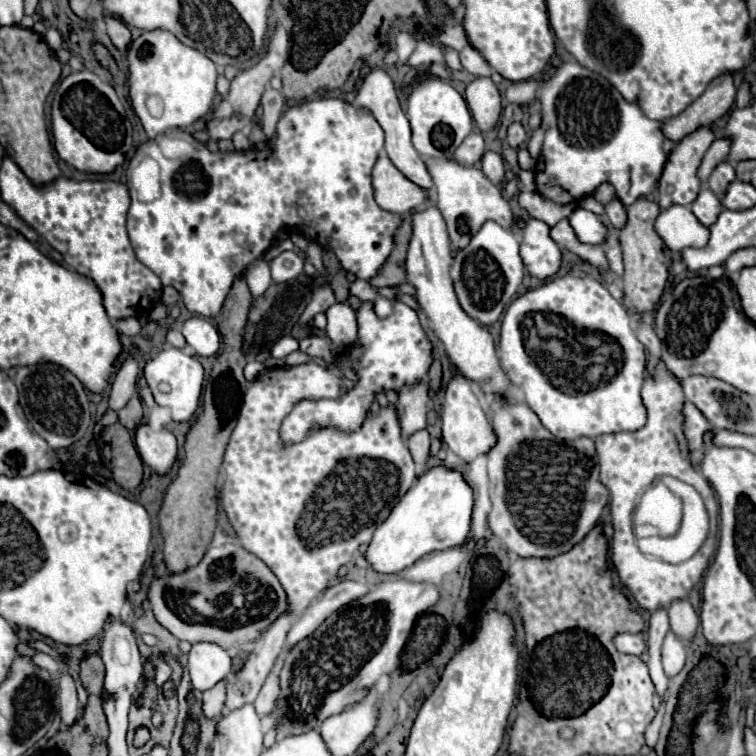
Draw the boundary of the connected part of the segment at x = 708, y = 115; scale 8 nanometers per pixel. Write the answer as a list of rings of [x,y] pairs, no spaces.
[[[722,73],[710,81],[706,91],[692,105],[688,105],[688,109],[664,123],[664,135],[676,143],[700,125],[710,125],[712,121],[720,119],[734,105],[734,101],[734,75]]]

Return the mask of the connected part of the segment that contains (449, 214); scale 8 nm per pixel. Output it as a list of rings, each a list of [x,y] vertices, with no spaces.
[[[426,159],[426,165],[432,175],[436,195],[438,195],[436,207],[440,209],[440,213],[446,221],[450,243],[454,249],[464,249],[470,243],[472,235],[490,219],[496,221],[498,225],[502,225],[504,229],[510,229],[510,231],[516,229],[516,219],[512,215],[508,199],[498,191],[498,187],[494,187],[484,177],[484,173],[480,169],[466,167],[456,161],[450,161],[450,159]]]

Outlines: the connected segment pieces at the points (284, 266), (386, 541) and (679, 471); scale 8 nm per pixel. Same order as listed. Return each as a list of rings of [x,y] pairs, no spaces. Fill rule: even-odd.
[[[284,251],[280,253],[276,259],[270,261],[270,269],[272,269],[272,283],[286,283],[290,279],[296,279],[298,275],[302,275],[302,259],[294,253],[294,251]]]
[[[444,465],[428,469],[416,479],[408,493],[396,503],[388,519],[376,529],[366,549],[370,567],[378,573],[396,573],[432,551],[462,545],[470,533],[472,505],[474,491],[460,471]]]
[[[664,363],[658,365],[656,375],[648,377],[642,385],[642,405],[646,407],[648,421],[638,431],[610,433],[596,437],[596,451],[600,457],[600,481],[610,489],[610,513],[614,525],[612,537],[612,561],[618,569],[620,581],[630,589],[640,607],[654,611],[658,607],[666,607],[674,599],[684,599],[692,591],[692,587],[702,579],[712,553],[716,551],[716,513],[718,503],[710,483],[690,465],[690,451],[682,433],[682,405],[684,393],[674,375],[668,373]],[[662,475],[672,475],[680,481],[688,481],[688,485],[696,487],[702,495],[706,509],[710,513],[710,537],[698,549],[694,557],[682,561],[678,565],[670,565],[656,557],[644,557],[637,548],[637,540],[644,537],[670,537],[675,535],[681,520],[677,520],[677,509],[673,500],[663,500],[663,492],[655,496],[655,479]],[[648,485],[651,485],[648,488]],[[647,489],[647,490],[644,490]]]

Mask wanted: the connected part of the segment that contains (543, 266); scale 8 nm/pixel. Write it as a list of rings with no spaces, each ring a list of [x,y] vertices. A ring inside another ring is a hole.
[[[530,219],[520,243],[520,257],[532,277],[550,279],[562,265],[560,247],[548,235],[550,227],[544,221]]]

